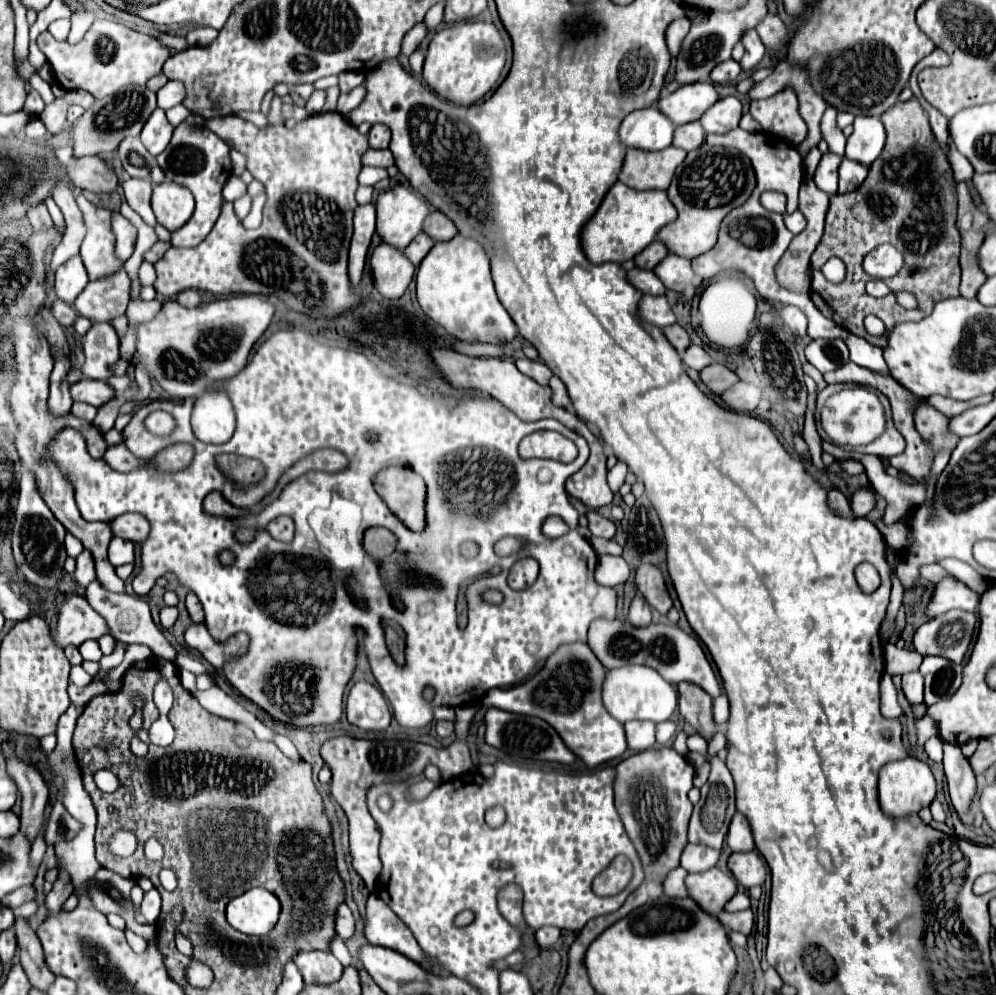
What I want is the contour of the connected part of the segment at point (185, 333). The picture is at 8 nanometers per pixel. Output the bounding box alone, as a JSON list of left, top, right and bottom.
[137,295,275,443]

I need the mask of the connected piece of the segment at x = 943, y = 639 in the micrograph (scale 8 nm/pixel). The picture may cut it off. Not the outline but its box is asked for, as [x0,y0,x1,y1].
[913,609,977,663]

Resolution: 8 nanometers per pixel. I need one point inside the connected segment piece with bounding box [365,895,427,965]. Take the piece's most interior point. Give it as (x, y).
(382, 927)

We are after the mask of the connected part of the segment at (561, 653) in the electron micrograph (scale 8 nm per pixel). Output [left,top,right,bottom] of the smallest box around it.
[485,643,627,767]

